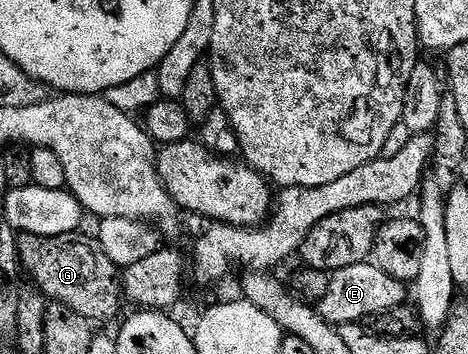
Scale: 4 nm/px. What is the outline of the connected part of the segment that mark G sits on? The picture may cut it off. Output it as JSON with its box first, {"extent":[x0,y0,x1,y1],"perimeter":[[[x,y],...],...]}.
{"extent":[18,234,125,321],"perimeter":[[[21,234],[18,239],[18,246],[20,248],[20,265],[21,268],[26,272],[27,278],[28,275],[31,282],[34,284],[37,291],[44,296],[45,299],[53,303],[61,303],[66,305],[70,309],[74,309],[74,313],[82,313],[82,317],[93,321],[99,321],[99,319],[112,319],[120,311],[120,303],[125,302],[124,289],[122,286],[122,271],[121,268],[118,268],[114,265],[114,261],[110,261],[110,257],[106,257],[106,253],[97,245],[95,242],[92,243],[83,243],[82,240],[76,239],[80,237],[73,237],[72,235],[59,235],[58,237],[42,237],[41,235],[25,235]]]}

